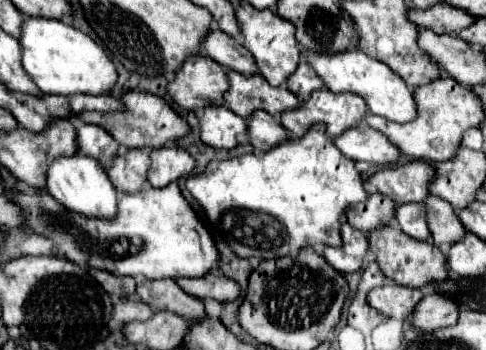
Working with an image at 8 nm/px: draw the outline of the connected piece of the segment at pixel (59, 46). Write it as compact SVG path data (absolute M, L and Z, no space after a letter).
M26 16L18 40L22 44L22 66L44 94L106 94L116 82L116 68L106 52L64 20Z

